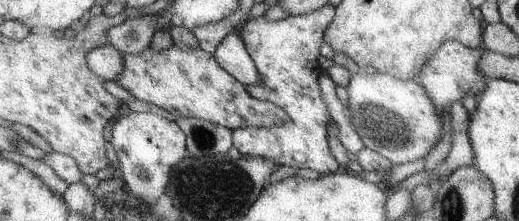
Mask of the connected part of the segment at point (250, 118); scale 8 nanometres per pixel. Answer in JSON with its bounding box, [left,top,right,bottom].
[114,47,292,129]

